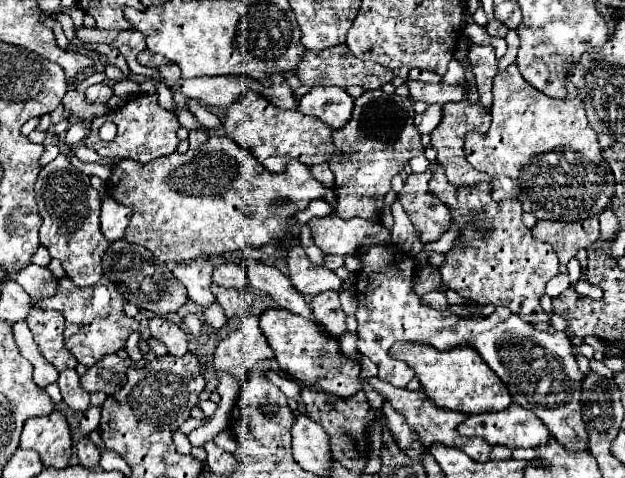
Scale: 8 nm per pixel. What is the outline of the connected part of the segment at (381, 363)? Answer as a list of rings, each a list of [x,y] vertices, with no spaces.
[[[371,245],[355,251],[361,261],[357,273],[357,351],[369,357],[379,367],[379,379],[405,387],[415,376],[405,362],[389,353],[395,341],[429,343],[439,351],[449,351],[461,345],[473,347],[481,359],[497,373],[507,385],[511,397],[521,407],[533,411],[551,431],[551,435],[569,451],[587,451],[587,431],[581,419],[581,381],[585,375],[579,371],[571,353],[571,341],[563,331],[547,333],[537,331],[533,325],[521,321],[505,307],[481,321],[459,317],[451,311],[437,311],[423,305],[421,297],[413,291],[415,259],[403,255],[395,247]]]

